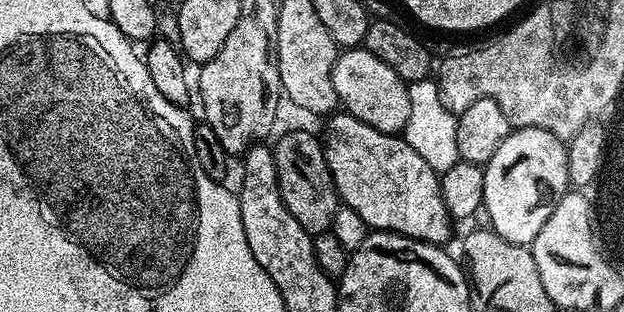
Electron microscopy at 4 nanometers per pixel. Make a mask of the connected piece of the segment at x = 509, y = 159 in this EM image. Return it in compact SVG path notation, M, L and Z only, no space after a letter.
M538 127L513 129L502 147L498 147L488 164L483 166L482 209L485 214L488 212L494 232L510 243L531 246L546 219L550 219L554 207L558 207L565 193L569 192L568 161L570 153L565 142L550 131Z

